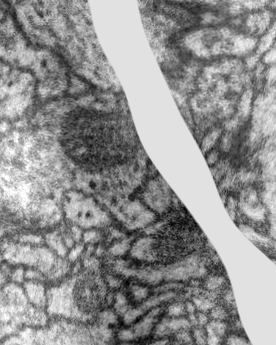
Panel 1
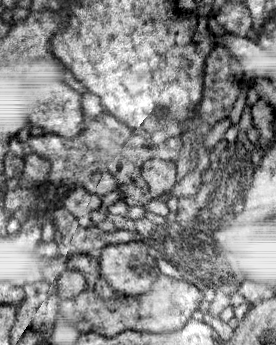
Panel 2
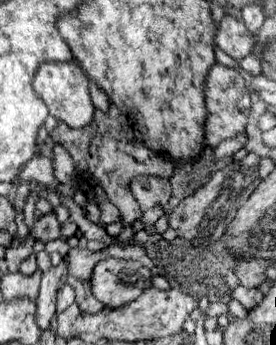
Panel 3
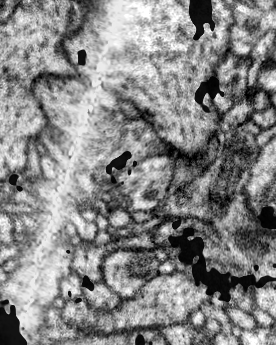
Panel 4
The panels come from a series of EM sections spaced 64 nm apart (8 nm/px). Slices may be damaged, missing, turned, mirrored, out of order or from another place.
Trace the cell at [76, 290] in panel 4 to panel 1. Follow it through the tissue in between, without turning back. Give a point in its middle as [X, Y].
[6, 311]

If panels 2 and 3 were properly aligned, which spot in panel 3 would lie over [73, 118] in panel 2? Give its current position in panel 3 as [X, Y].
[78, 103]

